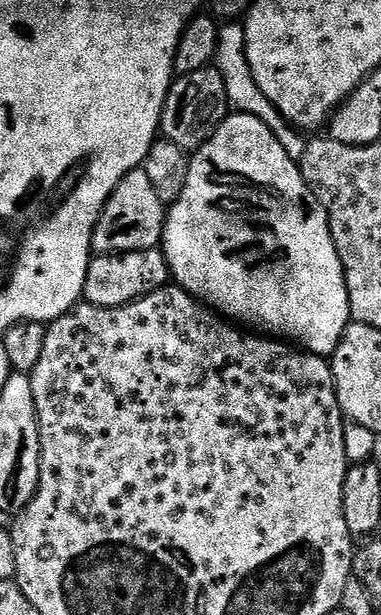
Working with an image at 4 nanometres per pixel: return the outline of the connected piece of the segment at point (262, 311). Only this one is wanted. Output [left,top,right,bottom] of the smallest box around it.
[160,114,352,357]

